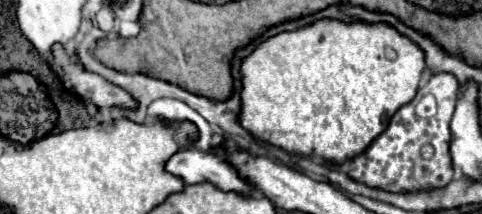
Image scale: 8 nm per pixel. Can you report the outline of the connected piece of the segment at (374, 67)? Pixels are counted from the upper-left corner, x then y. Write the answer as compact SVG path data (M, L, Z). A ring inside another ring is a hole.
M316 21L310 27L292 33L280 33L256 47L242 63L242 115L240 123L260 141L268 141L290 153L306 157L324 157L344 163L362 153L372 139L386 127L390 117L414 99L420 75L424 71L424 53L396 29L380 23L344 25L340 21Z

